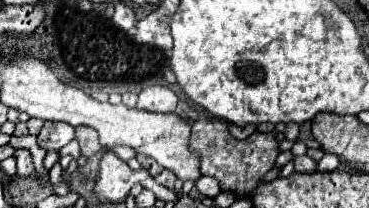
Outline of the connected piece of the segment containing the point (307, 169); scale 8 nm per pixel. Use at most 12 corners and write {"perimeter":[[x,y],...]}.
{"perimeter":[[308,155],[294,157],[294,169],[298,173],[314,173],[316,161]]}

